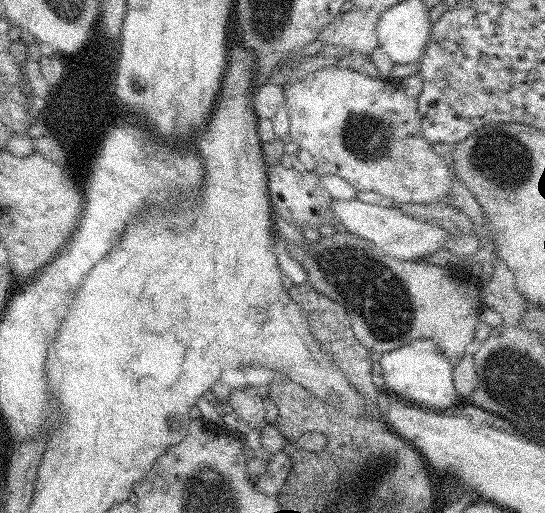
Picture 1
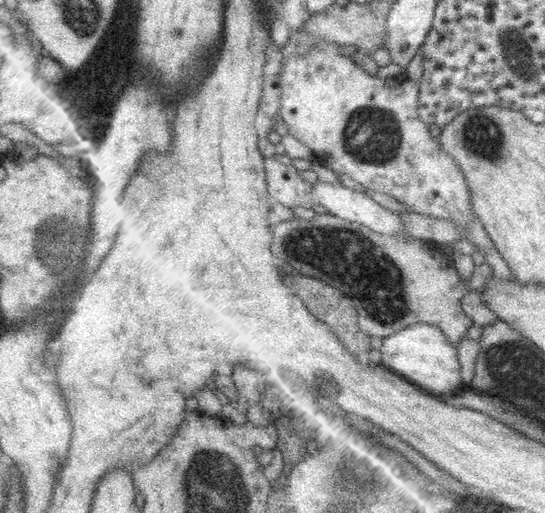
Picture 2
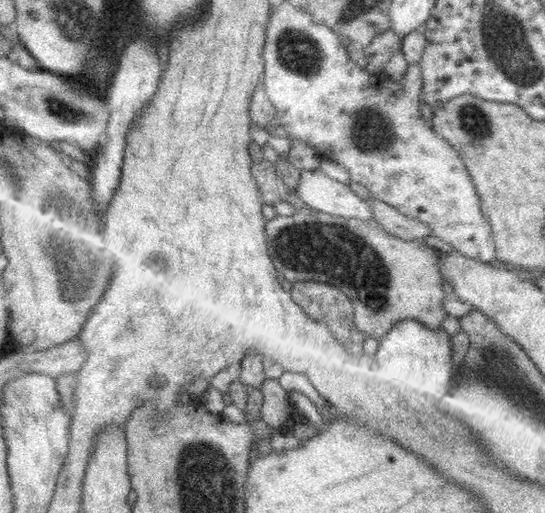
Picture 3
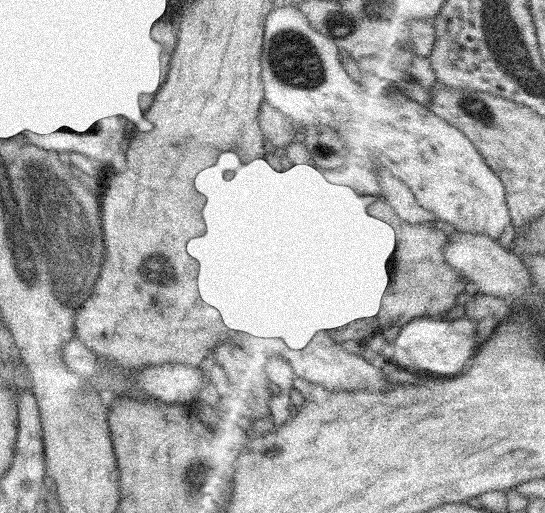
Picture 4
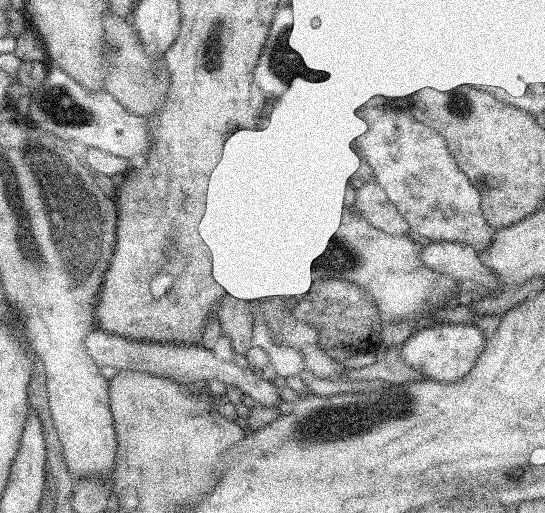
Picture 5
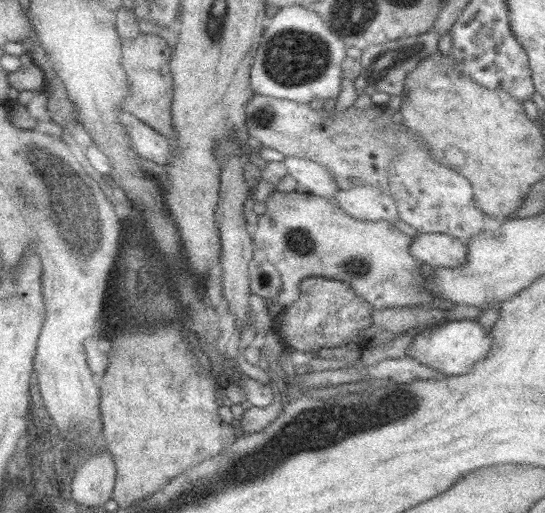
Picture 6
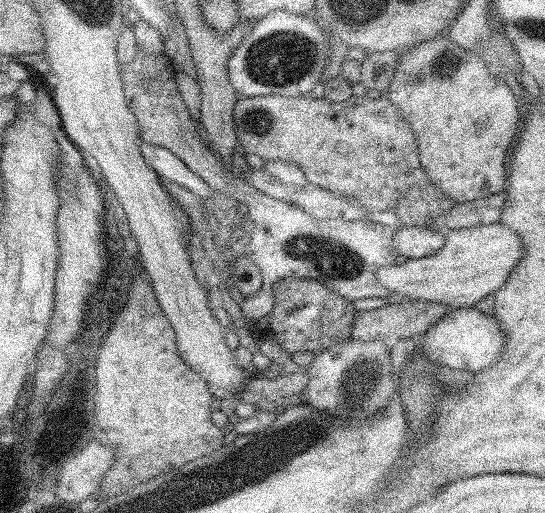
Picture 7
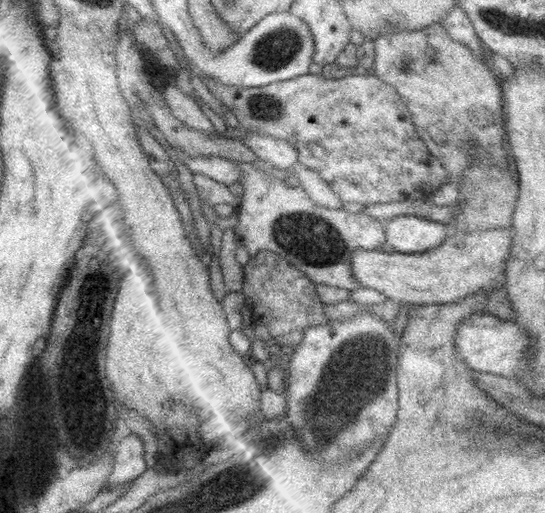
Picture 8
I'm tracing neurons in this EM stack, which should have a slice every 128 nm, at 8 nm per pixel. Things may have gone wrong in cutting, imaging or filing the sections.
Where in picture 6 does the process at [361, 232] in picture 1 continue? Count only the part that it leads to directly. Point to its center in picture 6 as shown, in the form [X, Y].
[318, 181]

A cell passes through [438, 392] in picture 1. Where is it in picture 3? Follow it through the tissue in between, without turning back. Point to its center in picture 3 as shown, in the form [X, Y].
[412, 353]

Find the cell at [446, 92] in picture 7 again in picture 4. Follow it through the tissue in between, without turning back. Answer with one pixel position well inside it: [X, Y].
[534, 154]

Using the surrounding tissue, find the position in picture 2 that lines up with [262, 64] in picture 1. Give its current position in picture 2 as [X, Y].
[264, 54]

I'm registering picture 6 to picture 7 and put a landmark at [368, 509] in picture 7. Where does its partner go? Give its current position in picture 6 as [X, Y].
[371, 505]

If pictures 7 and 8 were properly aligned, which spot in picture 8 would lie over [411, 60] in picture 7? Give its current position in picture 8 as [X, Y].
[399, 47]

